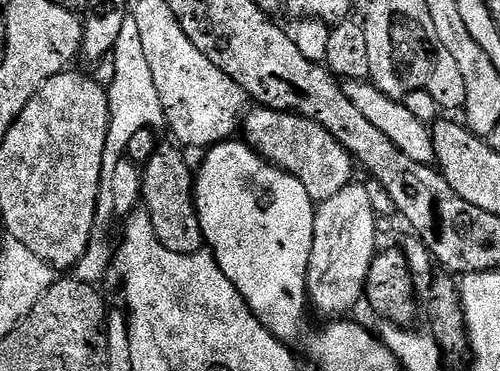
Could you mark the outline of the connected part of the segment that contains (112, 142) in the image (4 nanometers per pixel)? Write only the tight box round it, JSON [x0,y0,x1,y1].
[74,16,164,284]

